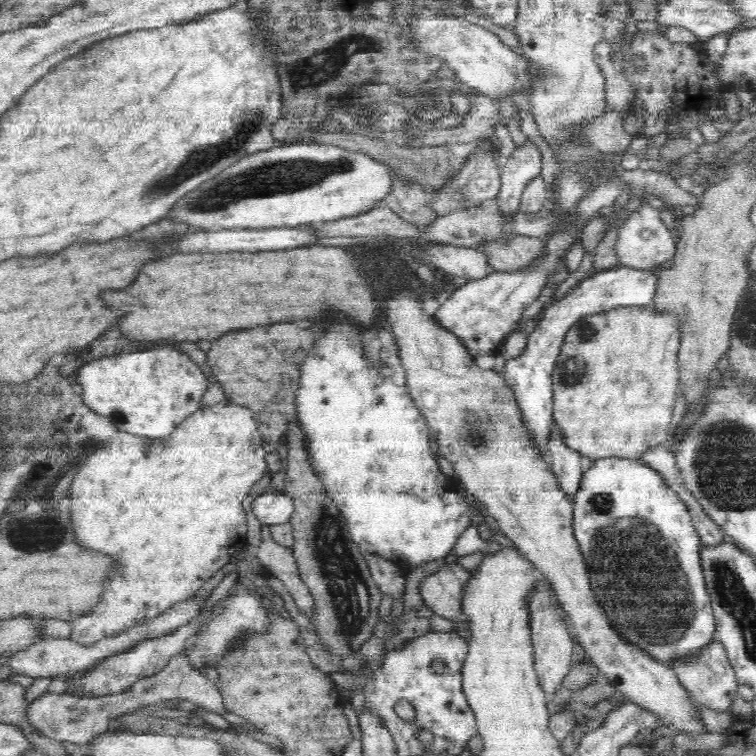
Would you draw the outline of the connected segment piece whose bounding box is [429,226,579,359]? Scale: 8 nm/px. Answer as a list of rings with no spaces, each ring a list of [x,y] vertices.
[[[574,226],[561,235],[554,235],[545,240],[552,248],[547,267],[538,267],[535,271],[493,272],[485,279],[468,281],[450,293],[448,299],[440,303],[436,312],[429,318],[436,326],[460,339],[472,359],[498,351],[504,339],[517,329],[517,322],[522,318],[524,309],[528,308],[538,298],[540,291],[549,284],[547,278],[552,266],[561,260],[561,254],[568,250],[568,246],[573,244],[572,240],[578,234],[579,227]]]

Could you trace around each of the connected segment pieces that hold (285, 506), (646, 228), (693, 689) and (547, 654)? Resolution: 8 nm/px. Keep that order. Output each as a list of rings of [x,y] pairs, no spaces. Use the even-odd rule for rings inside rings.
[[[263,492],[252,503],[252,513],[262,525],[272,527],[277,524],[290,523],[295,512],[295,500],[285,494]]]
[[[649,204],[642,205],[639,211],[618,228],[617,240],[613,246],[617,266],[625,270],[642,271],[656,278],[665,269],[664,264],[675,258],[676,252],[677,244],[672,239],[672,233],[660,221],[660,212]]]
[[[714,642],[708,651],[704,651],[694,663],[684,663],[676,667],[677,677],[680,684],[689,692],[691,698],[704,708],[710,708],[718,714],[730,712],[734,706],[734,700],[738,698],[738,683],[734,677],[732,667],[724,654],[724,647]]]
[[[544,580],[534,587],[534,597],[528,604],[532,612],[530,641],[532,641],[532,666],[536,671],[536,680],[540,690],[544,691],[546,699],[552,699],[550,694],[556,692],[564,676],[571,670],[572,645],[574,643],[570,627],[564,620],[564,612],[560,608],[554,609],[553,604],[558,604],[556,597],[550,592]]]

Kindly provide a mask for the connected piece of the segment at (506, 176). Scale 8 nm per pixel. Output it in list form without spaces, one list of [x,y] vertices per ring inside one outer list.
[[[531,142],[516,148],[500,167],[496,211],[506,225],[515,221],[515,216],[521,210],[525,186],[528,186],[532,179],[540,177],[540,171],[541,154]]]

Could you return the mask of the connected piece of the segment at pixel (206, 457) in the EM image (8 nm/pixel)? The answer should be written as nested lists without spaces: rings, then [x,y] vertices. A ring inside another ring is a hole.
[[[227,397],[216,401],[216,404],[202,405],[192,414],[188,414],[178,426],[175,426],[174,432],[165,436],[164,439],[152,439],[149,436],[138,436],[118,430],[111,440],[102,442],[92,454],[89,454],[85,464],[80,465],[74,474],[70,488],[72,516],[76,516],[76,534],[80,536],[80,540],[84,540],[84,544],[88,544],[88,548],[100,548],[102,552],[112,552],[112,556],[120,558],[120,564],[124,564],[124,568],[128,568],[128,580],[112,580],[112,584],[108,584],[108,596],[104,598],[104,604],[92,611],[90,615],[83,616],[82,619],[71,623],[73,626],[71,638],[80,644],[88,645],[104,636],[110,636],[128,626],[143,622],[146,618],[152,618],[152,616],[164,612],[166,606],[172,604],[174,600],[182,600],[182,598],[194,594],[216,574],[217,570],[224,564],[228,564],[230,558],[237,554],[247,541],[247,513],[244,511],[242,503],[256,482],[267,476],[269,469],[266,464],[266,455],[268,453],[264,449],[263,433],[259,429],[258,412],[250,405],[238,404]]]

